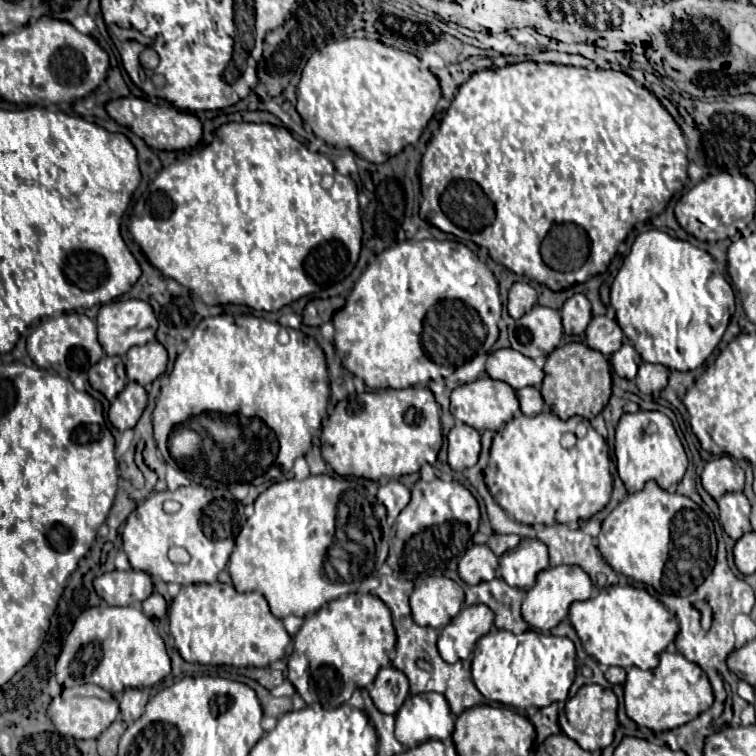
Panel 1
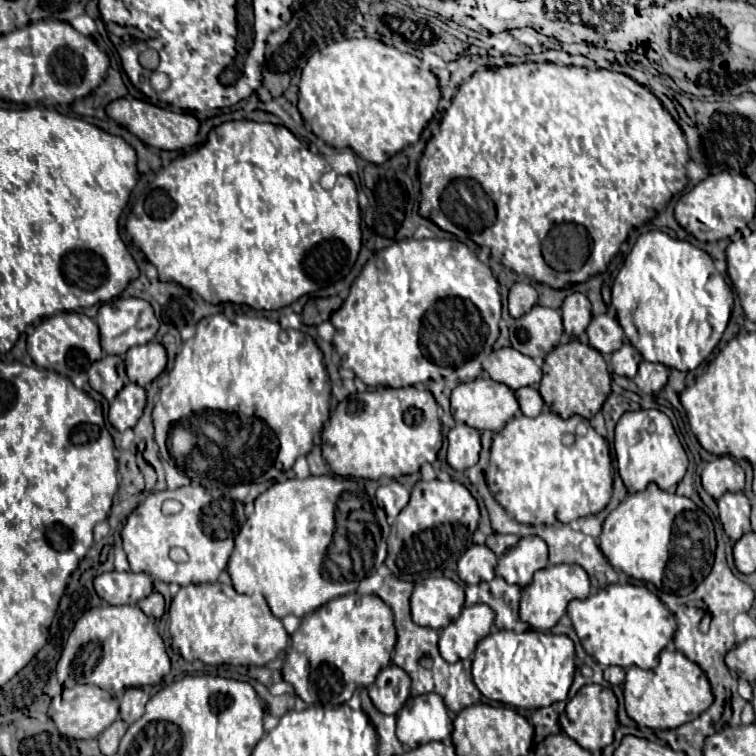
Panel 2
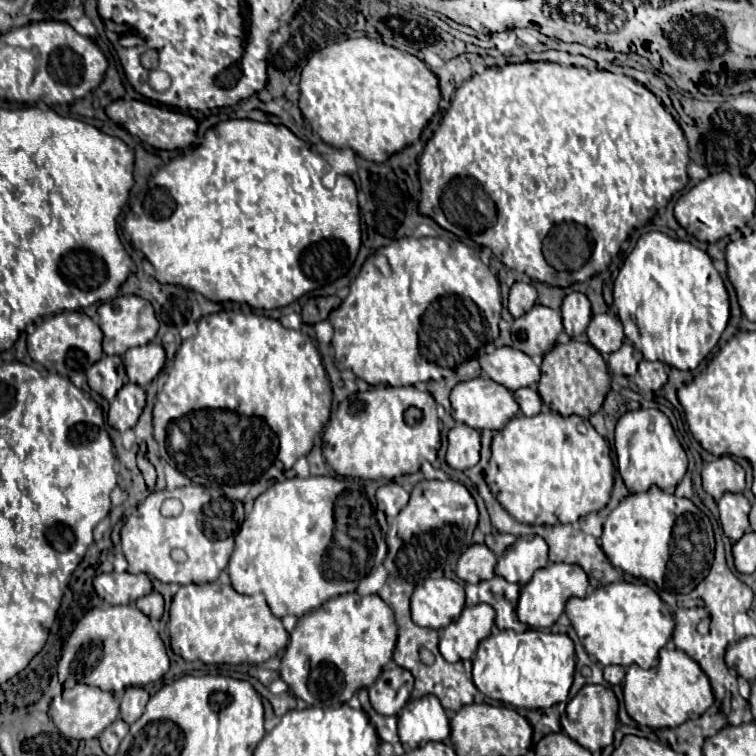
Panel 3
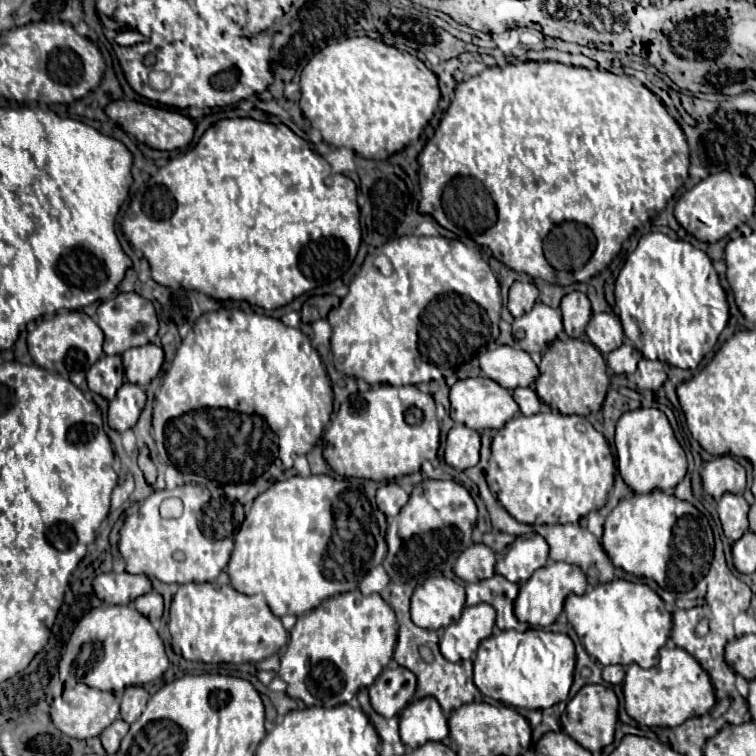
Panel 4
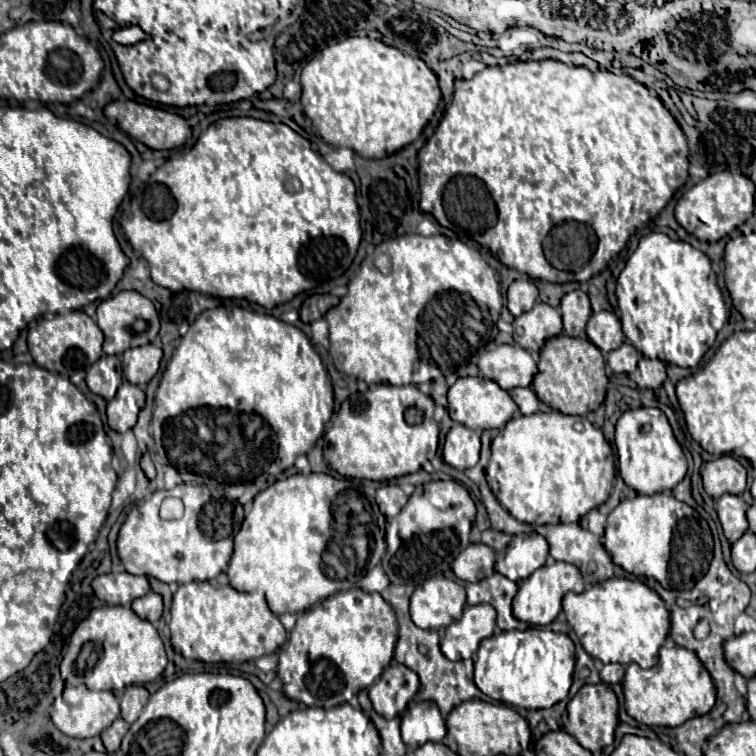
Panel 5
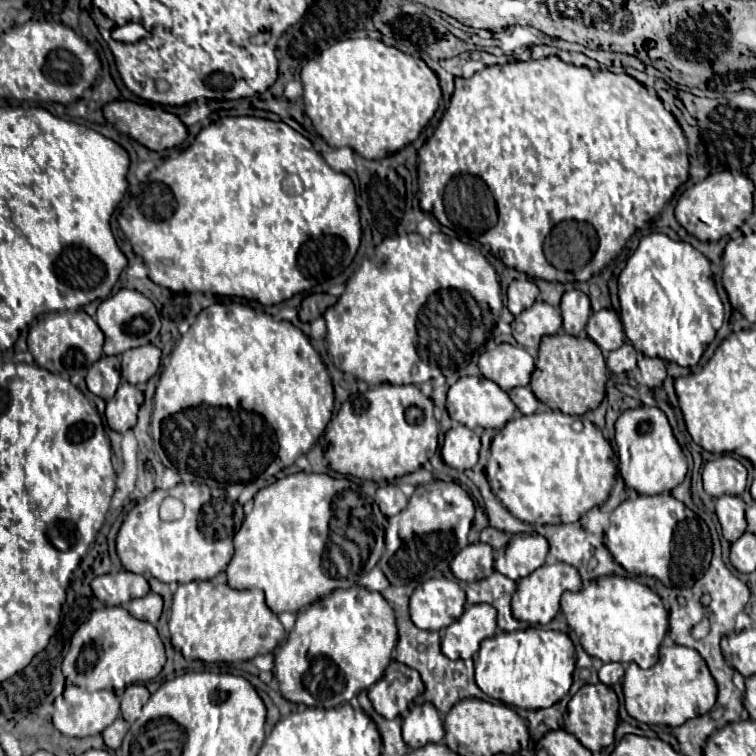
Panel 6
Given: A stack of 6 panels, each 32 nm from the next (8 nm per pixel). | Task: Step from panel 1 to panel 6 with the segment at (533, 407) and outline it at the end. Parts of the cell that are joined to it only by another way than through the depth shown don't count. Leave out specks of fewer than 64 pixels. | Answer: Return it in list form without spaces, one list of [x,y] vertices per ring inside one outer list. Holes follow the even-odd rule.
[[[530,386],[512,388],[512,390],[508,392],[508,396],[512,398],[512,402],[518,406],[518,410],[520,410],[522,414],[534,414],[534,412],[536,412],[538,400],[536,400],[534,392],[530,390]]]

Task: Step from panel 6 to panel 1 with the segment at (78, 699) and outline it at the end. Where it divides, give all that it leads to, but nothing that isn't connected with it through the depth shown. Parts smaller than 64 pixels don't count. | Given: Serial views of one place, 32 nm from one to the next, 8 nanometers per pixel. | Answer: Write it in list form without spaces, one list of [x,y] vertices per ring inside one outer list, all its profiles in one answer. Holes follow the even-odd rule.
[[[94,684],[65,686],[61,695],[51,701],[48,716],[62,736],[72,736],[76,740],[98,738],[118,718],[118,700],[110,692],[104,692]]]

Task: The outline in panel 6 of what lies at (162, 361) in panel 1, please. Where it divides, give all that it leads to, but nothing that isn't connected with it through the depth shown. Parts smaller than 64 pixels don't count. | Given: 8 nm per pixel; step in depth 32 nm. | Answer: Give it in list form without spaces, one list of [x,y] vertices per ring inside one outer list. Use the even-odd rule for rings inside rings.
[[[154,344],[126,350],[122,354],[122,378],[136,386],[146,384],[156,374],[160,366],[160,356],[162,352]]]

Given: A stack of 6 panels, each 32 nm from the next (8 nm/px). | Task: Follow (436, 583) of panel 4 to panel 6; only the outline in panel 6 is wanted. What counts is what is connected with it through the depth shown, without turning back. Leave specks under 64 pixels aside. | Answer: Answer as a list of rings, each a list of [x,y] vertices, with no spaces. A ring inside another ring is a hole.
[[[429,578],[410,596],[412,622],[422,630],[440,630],[464,612],[466,592],[448,578]]]

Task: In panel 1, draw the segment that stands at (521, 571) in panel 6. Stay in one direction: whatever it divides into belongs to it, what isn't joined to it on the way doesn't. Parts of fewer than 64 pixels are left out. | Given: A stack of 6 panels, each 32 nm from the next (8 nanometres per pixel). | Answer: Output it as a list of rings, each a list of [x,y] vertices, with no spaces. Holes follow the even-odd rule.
[[[522,538],[520,544],[500,558],[500,576],[516,588],[528,590],[534,586],[536,574],[548,568],[548,548],[536,538]]]

